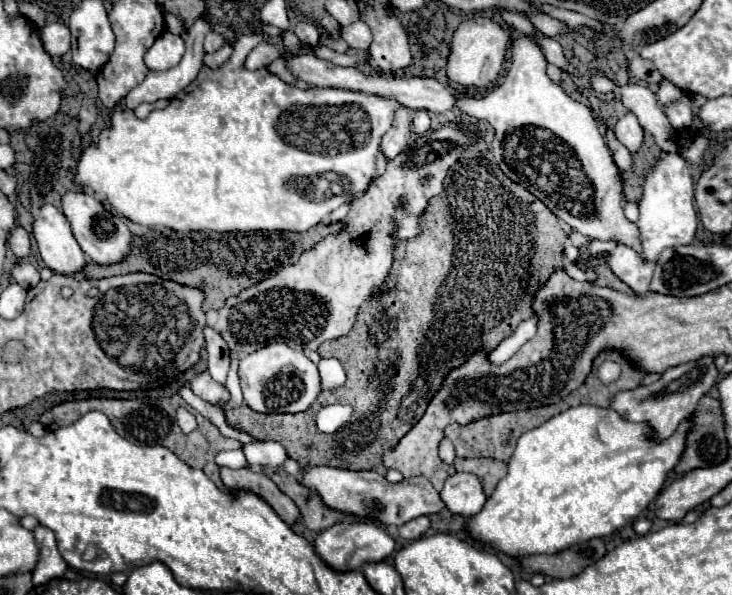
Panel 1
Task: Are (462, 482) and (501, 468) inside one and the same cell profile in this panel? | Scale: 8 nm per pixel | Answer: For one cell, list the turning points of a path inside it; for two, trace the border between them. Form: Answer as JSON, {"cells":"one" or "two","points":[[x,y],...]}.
{"cells":"two","points":[[456,472],[473,473],[473,475],[476,475],[479,478],[481,485],[483,486],[483,491],[485,492],[486,498]]}

